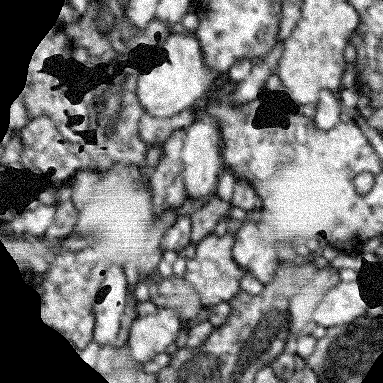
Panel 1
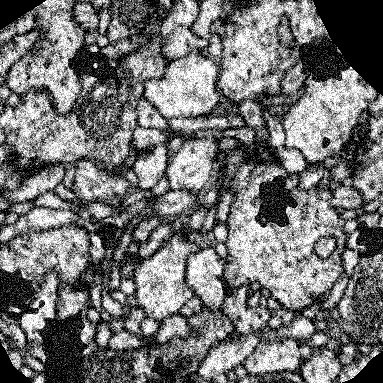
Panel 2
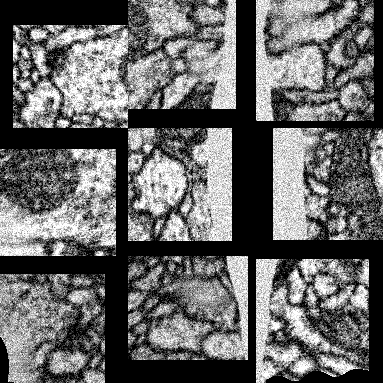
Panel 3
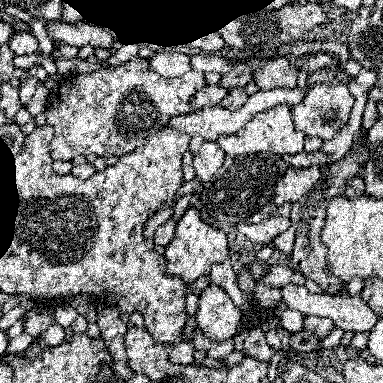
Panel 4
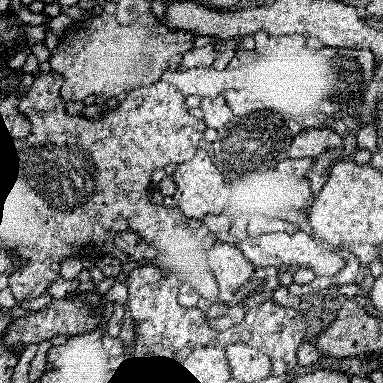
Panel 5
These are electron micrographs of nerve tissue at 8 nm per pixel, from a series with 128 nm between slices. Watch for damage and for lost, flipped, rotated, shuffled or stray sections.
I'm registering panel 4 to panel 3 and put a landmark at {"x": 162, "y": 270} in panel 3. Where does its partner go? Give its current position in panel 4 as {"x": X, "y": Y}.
{"x": 180, "y": 352}

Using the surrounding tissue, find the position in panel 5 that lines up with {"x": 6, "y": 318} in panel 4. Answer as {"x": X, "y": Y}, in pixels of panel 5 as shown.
{"x": 4, "y": 258}

